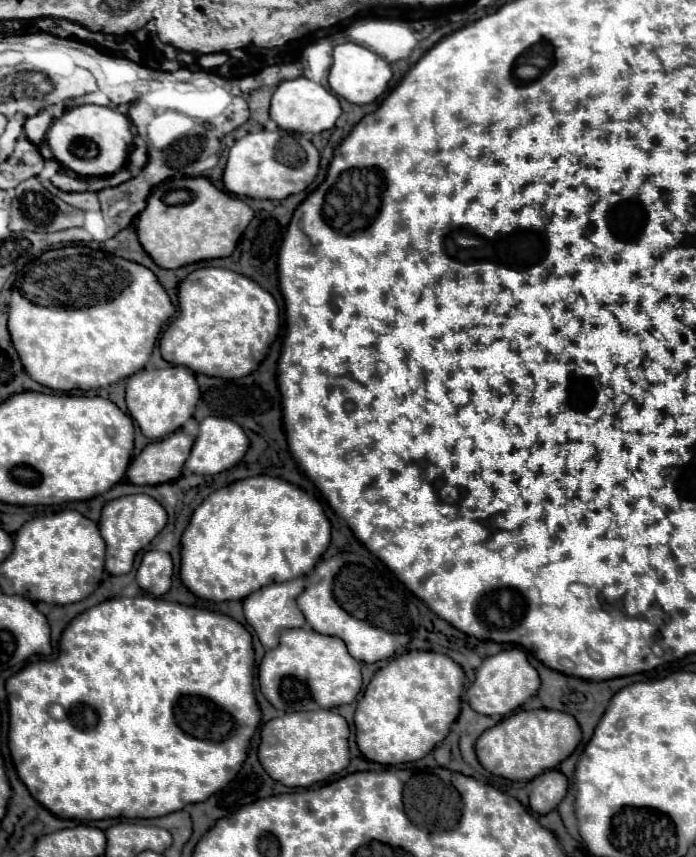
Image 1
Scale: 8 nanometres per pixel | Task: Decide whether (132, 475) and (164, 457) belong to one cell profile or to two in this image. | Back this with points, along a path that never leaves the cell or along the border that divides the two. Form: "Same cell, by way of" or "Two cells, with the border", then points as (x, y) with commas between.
Same cell, by way of (149, 463), (160, 454)

